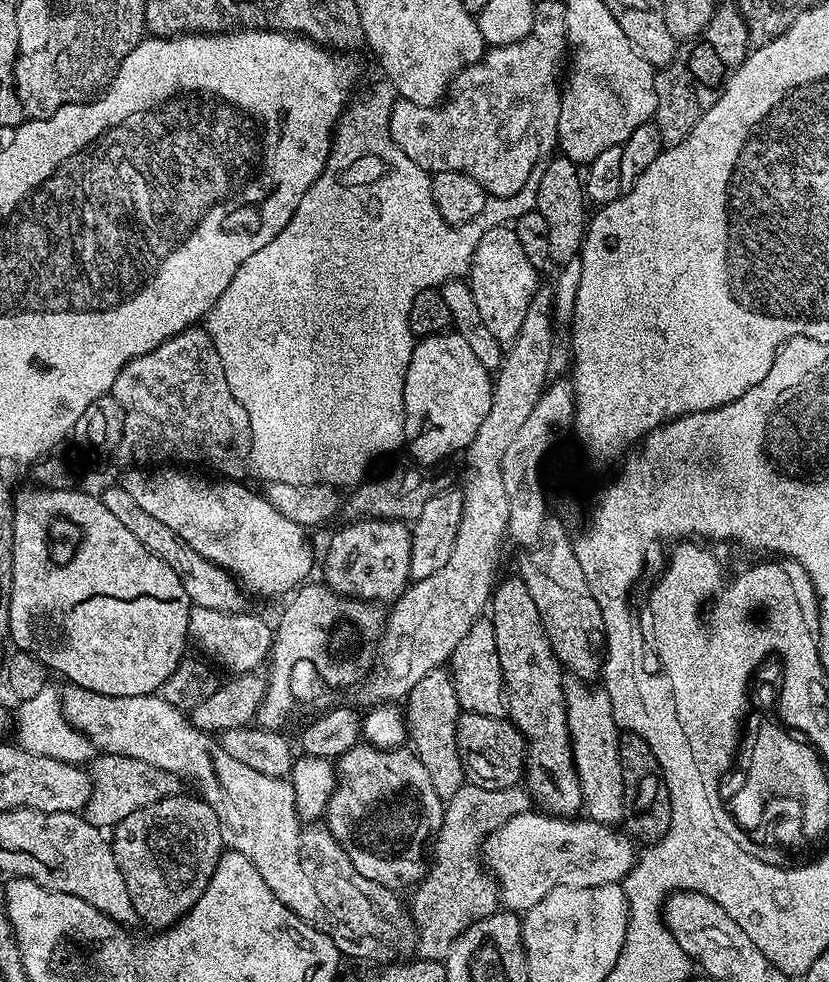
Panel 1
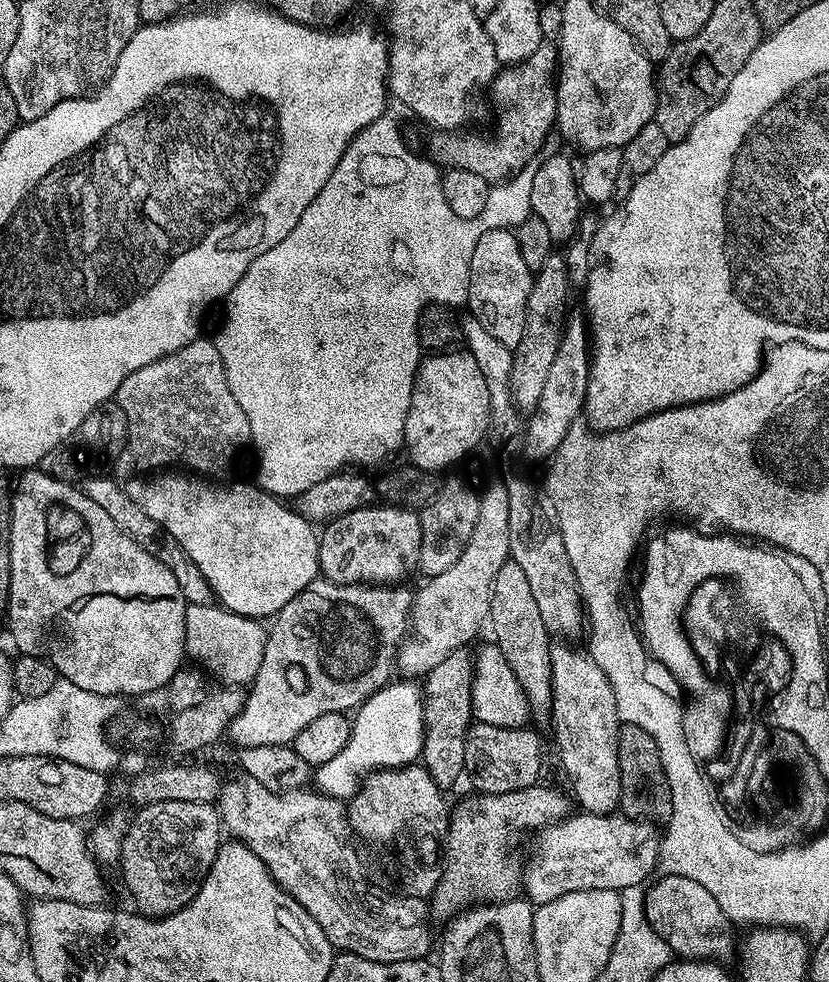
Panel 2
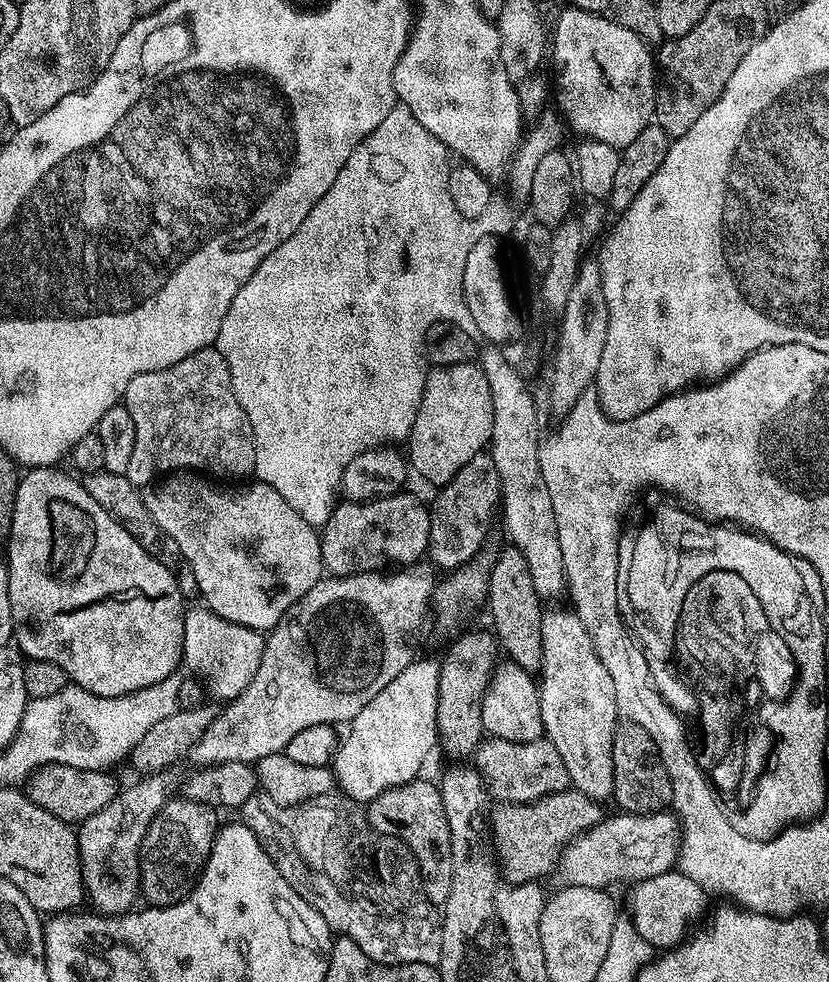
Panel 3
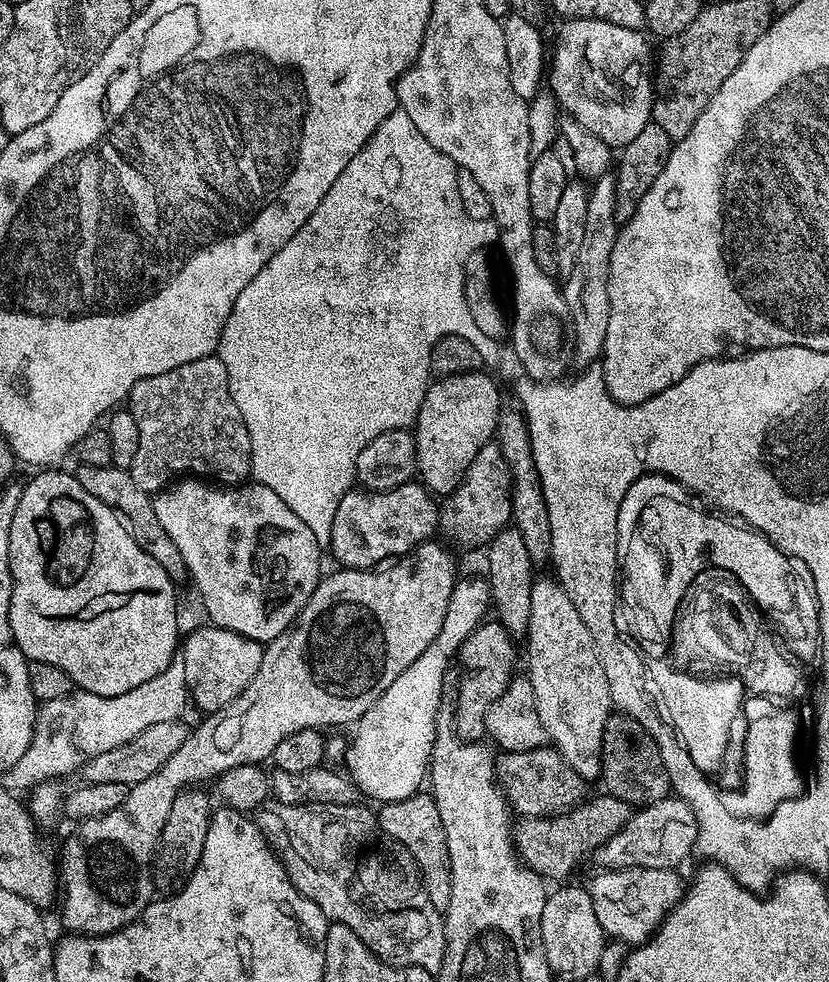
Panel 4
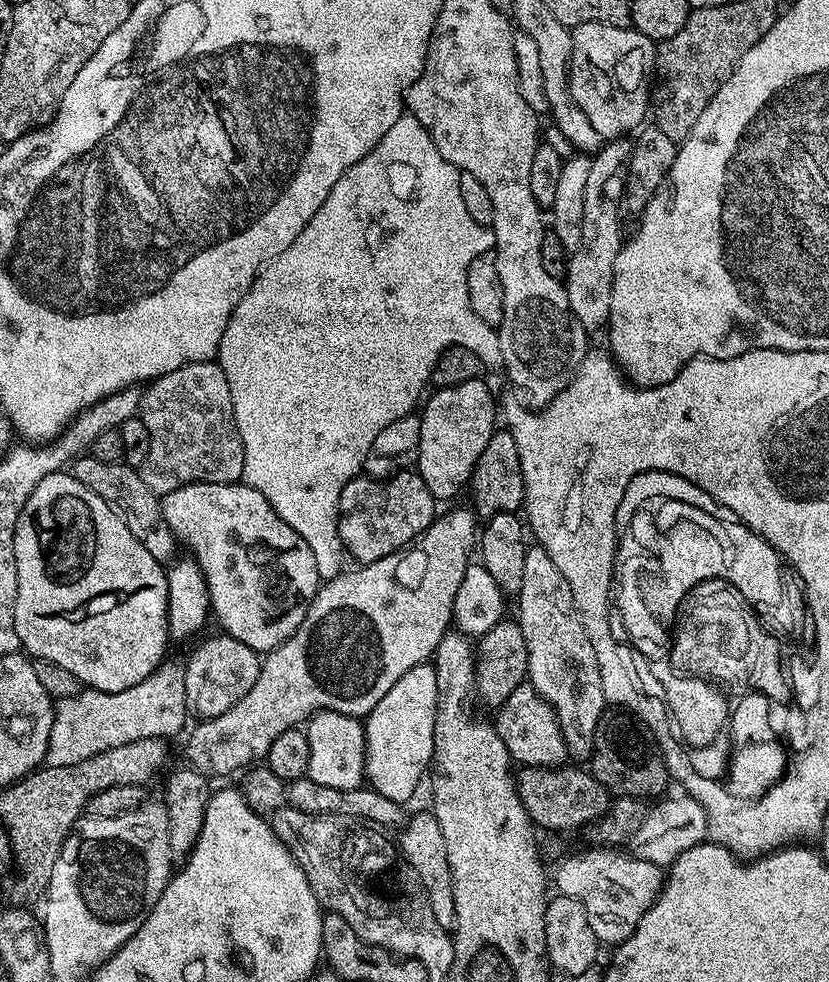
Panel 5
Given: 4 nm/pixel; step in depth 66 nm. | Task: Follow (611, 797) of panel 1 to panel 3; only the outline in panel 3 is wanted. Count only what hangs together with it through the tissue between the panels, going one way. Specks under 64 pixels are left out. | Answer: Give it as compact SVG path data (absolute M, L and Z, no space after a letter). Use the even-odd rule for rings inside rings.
M565 608L547 609L540 617L538 683L544 736L562 757L569 785L586 798L604 802L614 790L612 739L618 723L614 681L602 666L586 626L575 611Z

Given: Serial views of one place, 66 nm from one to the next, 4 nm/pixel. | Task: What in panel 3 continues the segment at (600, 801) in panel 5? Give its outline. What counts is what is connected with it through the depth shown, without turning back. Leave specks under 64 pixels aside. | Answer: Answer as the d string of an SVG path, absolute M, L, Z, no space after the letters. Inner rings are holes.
M485 738L476 747L474 767L483 778L489 797L496 799L497 796L497 801L505 804L532 804L544 796L566 792L570 788L562 757L547 738L534 742L506 742Z

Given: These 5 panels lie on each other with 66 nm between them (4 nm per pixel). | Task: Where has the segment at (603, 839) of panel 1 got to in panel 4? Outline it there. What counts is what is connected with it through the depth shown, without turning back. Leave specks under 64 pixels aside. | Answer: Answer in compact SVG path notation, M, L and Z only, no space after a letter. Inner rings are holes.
M669 794L665 800L648 804L644 808L633 811L626 826L610 838L610 842L602 845L594 854L594 860L604 870L613 868L675 868L689 855L693 855L696 845L698 824L694 818L694 810L690 806Z

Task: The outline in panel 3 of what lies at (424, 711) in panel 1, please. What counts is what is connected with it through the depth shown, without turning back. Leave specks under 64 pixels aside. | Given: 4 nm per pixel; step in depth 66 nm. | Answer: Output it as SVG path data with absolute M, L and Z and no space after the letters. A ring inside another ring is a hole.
M491 631L464 632L440 660L440 677L436 694L436 739L439 751L449 756L449 761L464 762L473 755L486 733L482 726L482 698L492 681L498 663L498 641Z

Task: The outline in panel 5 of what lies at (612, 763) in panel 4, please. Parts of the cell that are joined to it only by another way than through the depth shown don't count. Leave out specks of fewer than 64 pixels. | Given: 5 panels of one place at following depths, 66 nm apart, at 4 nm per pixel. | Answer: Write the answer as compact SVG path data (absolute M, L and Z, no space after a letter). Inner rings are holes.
M615 706L609 707L602 718L598 718L598 730L594 730L592 743L590 771L592 777L602 782L602 786L616 796L660 798L667 793L664 791L670 785L668 767L656 737L633 712Z

